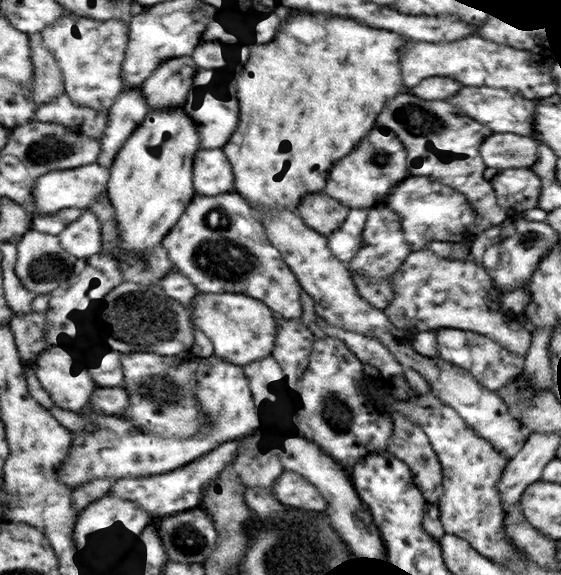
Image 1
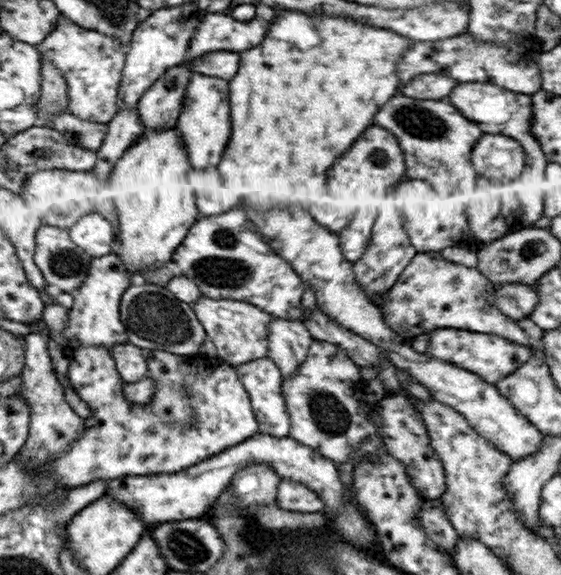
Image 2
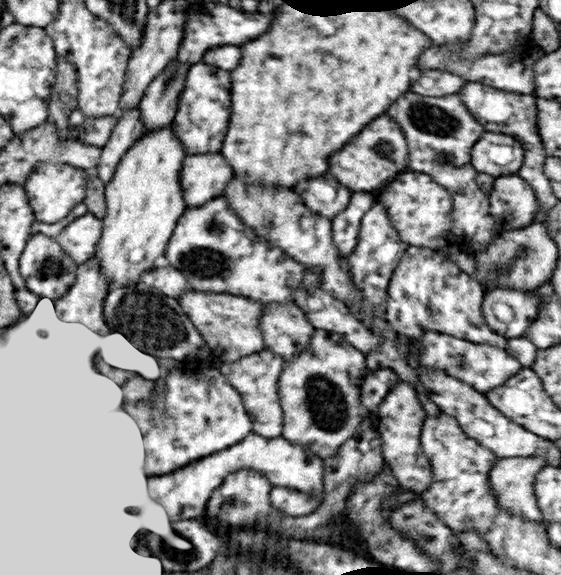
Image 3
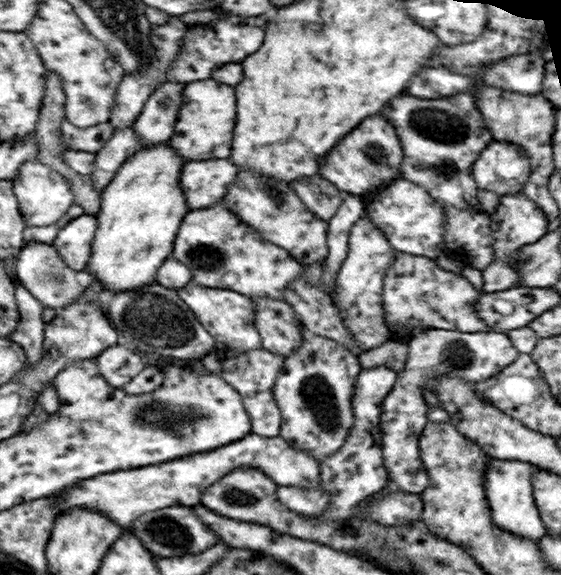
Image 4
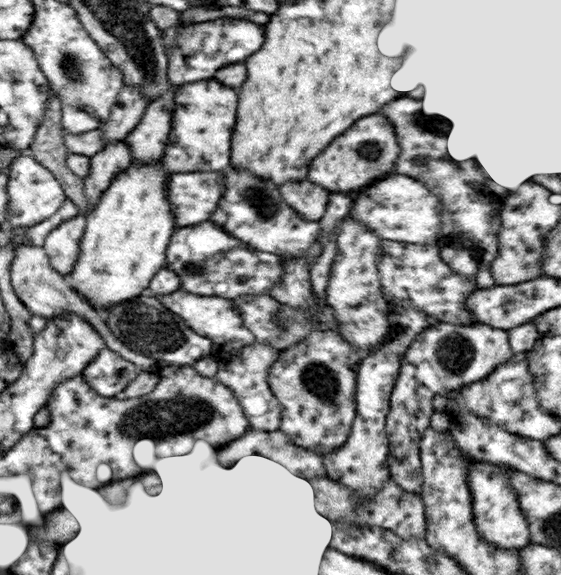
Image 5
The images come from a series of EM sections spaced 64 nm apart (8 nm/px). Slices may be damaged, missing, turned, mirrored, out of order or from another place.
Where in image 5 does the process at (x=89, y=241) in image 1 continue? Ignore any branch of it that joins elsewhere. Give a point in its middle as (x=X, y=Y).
(x=62, y=248)

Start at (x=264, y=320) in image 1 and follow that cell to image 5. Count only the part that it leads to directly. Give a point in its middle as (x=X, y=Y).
(x=213, y=317)

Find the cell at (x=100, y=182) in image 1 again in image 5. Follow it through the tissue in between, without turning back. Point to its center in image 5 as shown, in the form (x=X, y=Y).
(x=35, y=193)

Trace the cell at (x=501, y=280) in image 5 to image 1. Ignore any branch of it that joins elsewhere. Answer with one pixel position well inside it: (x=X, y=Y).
(x=517, y=188)

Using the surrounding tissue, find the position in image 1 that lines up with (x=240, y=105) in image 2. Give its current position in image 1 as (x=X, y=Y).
(x=247, y=97)

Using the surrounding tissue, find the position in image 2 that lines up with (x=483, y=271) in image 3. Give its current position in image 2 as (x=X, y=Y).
(x=491, y=266)

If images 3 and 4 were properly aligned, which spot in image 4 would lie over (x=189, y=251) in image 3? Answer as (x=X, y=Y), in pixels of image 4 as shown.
(x=195, y=247)

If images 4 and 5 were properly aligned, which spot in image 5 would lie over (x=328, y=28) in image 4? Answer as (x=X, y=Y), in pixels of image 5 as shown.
(x=333, y=32)

